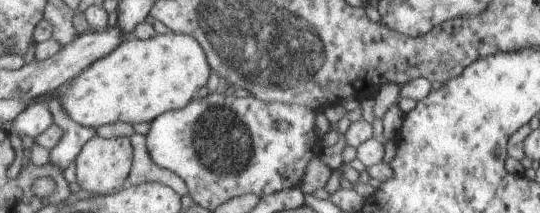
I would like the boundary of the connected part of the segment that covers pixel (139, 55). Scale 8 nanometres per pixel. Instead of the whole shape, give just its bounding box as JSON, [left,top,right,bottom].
[60,32,214,127]

